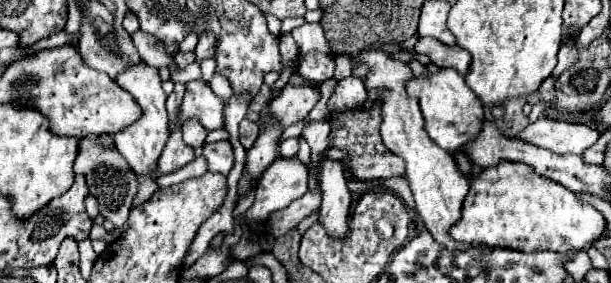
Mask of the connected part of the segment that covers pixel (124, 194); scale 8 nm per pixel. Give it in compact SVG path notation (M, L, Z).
M80 138L78 140L78 154L74 160L74 174L86 176L90 194L94 194L98 198L100 214L114 224L114 228L108 232L110 238L118 238L122 234L122 228L128 220L128 212L132 208L132 200L136 196L136 176L130 170L130 166L126 166L126 160L122 158L122 154L118 154L116 148L104 150L96 140Z

